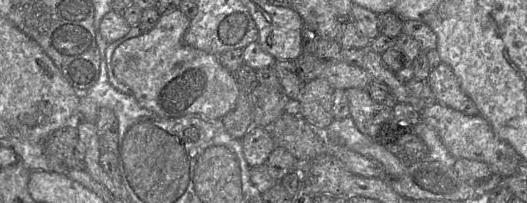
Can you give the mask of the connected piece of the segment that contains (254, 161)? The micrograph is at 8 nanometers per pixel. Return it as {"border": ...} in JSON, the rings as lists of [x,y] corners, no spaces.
{"border":[[[251,127],[241,139],[243,155],[252,167],[264,165],[275,148],[269,128]]]}

